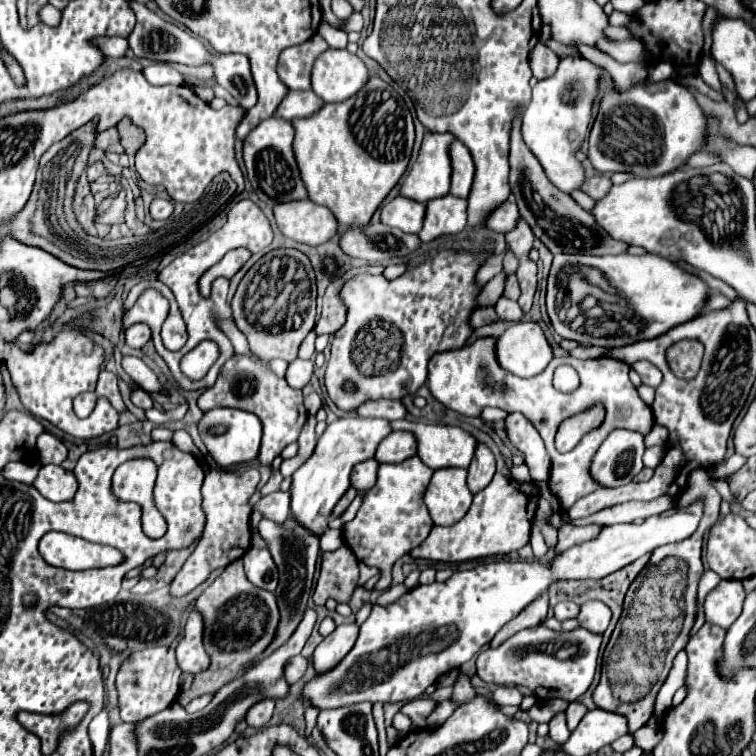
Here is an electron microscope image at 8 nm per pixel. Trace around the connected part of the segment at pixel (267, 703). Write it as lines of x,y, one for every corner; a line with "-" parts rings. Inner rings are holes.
265,699
261,703
257,703
255,707
249,709
249,713
245,715
245,721
249,727
255,727
255,729
261,729
269,723
271,715
273,715
273,707
275,707
275,701
273,699

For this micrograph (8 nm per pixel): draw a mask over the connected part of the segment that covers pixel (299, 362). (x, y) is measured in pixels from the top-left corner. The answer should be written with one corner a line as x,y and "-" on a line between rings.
295,359
289,363
285,379
293,389
303,389
309,383
311,373
313,373
313,361
311,359

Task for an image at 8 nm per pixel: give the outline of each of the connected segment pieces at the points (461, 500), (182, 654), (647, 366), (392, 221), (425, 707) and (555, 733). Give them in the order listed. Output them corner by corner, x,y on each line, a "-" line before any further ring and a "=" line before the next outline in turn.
437,469
425,491
425,505
435,525
457,523
471,507
471,491
467,489
467,469
=
189,611
185,629
181,633
181,641
177,643
176,659
181,671
189,675
197,675
209,669
211,659
203,647
203,615
199,611
=
637,361
633,367
635,367
635,371
639,373
639,377
641,377
641,381
643,381
645,385
649,385
649,387
659,387
659,385
661,385
663,375
661,375
661,371
659,371
655,365
651,365
649,361
=
395,197
381,209
381,221
389,227
397,227
405,233
419,233
425,221
427,207
407,197
=
417,697
417,699
411,699
411,701
407,701
403,707
401,707
401,713
405,713
407,717
411,717
411,721
413,721
413,729
425,729
427,725
425,725
425,717
433,711
433,707
435,707
437,703
435,701
431,701
431,699
427,699
427,697
=
557,713
551,721
549,721
549,737
555,741
555,743
565,743
569,739
571,731
565,723
565,713

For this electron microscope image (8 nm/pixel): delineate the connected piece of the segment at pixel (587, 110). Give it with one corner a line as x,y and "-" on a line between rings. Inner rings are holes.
583,57
561,59
557,73
549,79
539,81
533,87
533,99
529,101
523,113
525,143
537,155
549,181
565,193
581,189
581,185
585,183
585,169
577,161
575,153
581,149
587,135
587,127
591,119
591,101
601,73
603,73
601,67
593,65
-
563,99
573,99
573,101
563,101

